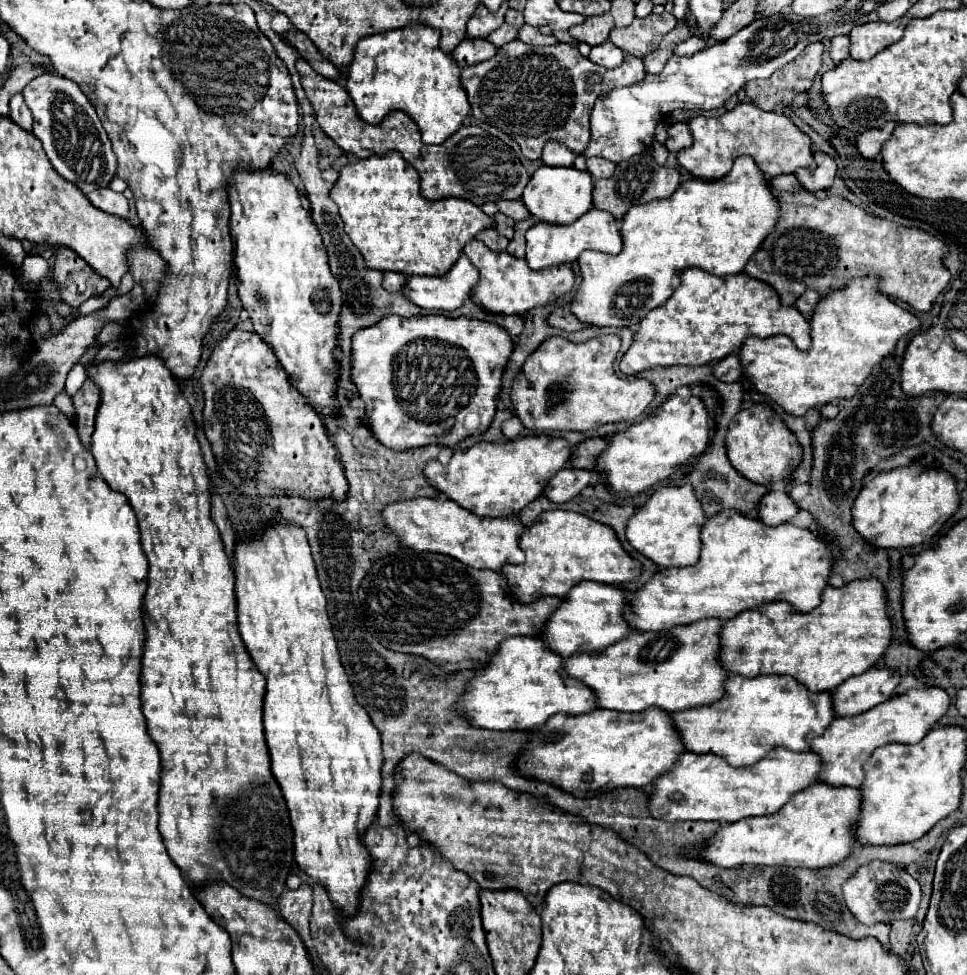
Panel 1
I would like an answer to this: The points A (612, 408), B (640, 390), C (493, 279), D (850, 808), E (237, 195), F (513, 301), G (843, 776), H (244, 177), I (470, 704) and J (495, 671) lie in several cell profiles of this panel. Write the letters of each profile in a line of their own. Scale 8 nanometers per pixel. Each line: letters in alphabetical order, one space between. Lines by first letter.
A B
C F
D
E H
G
I J

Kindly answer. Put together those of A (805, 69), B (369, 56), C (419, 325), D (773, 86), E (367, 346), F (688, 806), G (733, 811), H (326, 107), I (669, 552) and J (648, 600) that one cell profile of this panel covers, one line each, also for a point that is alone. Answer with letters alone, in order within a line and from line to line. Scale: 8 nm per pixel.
A D
B
C E
F G
H
I
J

